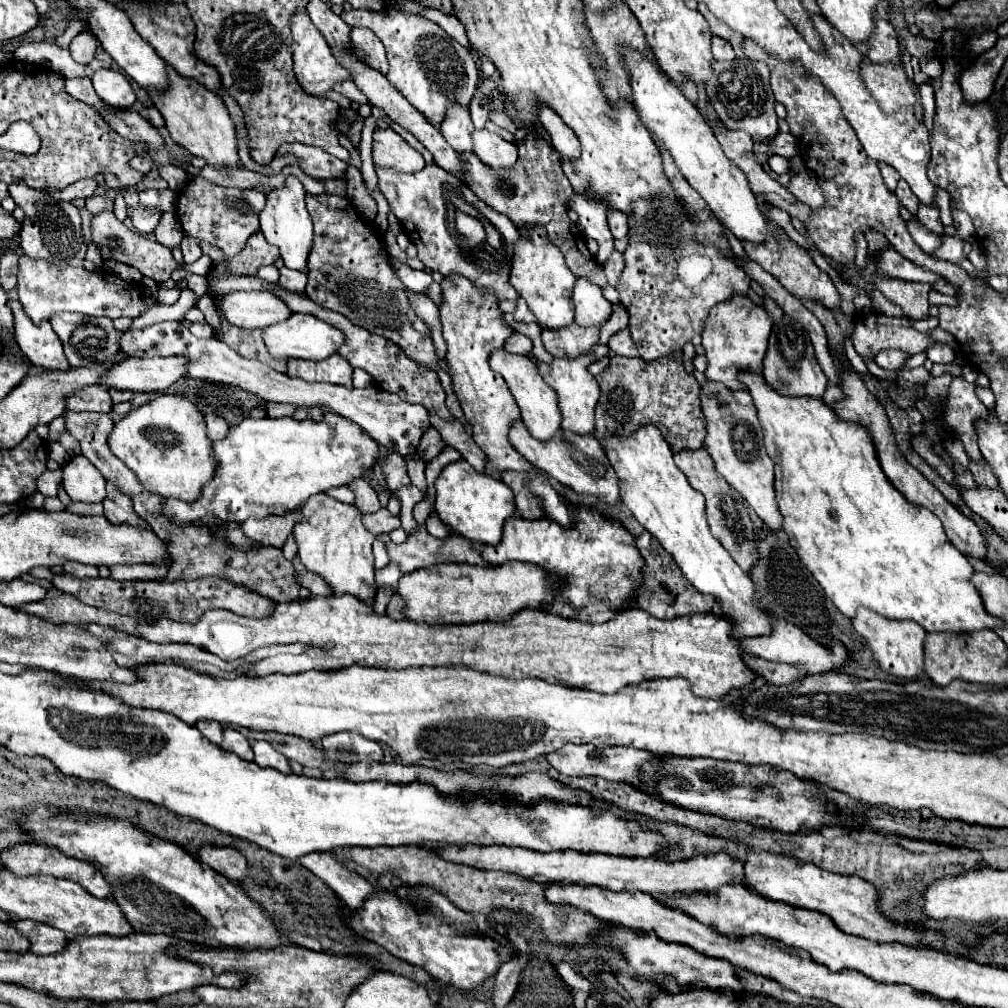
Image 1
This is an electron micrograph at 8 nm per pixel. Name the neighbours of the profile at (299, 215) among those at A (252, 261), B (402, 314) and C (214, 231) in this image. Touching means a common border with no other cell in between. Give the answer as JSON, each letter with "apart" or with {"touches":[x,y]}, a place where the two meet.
{"A":{"touches":[271,244]},"B":{"touches":[312,229]},"C":{"touches":[259,213]}}

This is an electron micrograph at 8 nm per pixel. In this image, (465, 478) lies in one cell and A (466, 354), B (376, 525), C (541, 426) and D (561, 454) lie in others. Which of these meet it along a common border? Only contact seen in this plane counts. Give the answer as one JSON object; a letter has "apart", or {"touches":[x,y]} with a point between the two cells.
{"A":{"touches":[491,476]},"B":"apart","C":"apart","D":"apart"}

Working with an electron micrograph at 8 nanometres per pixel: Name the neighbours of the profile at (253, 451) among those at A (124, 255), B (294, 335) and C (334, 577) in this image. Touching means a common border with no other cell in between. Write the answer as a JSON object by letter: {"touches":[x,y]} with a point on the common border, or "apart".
{"A":"apart","B":"apart","C":{"touches":[310,497]}}

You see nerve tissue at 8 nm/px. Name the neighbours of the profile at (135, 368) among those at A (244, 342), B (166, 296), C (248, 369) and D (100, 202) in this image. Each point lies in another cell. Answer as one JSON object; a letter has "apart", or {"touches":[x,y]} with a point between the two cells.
{"A":"apart","B":"apart","C":{"touches":[163,356]},"D":"apart"}

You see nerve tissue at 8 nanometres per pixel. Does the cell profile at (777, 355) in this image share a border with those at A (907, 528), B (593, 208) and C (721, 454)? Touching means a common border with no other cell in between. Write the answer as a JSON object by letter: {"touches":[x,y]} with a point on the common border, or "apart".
{"A":{"touches":[789,395]},"B":"apart","C":"apart"}

